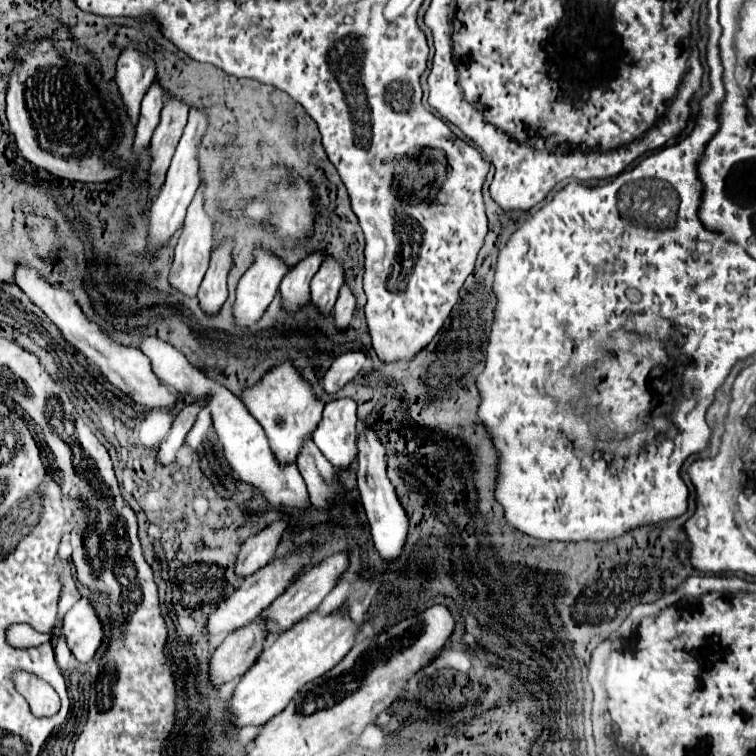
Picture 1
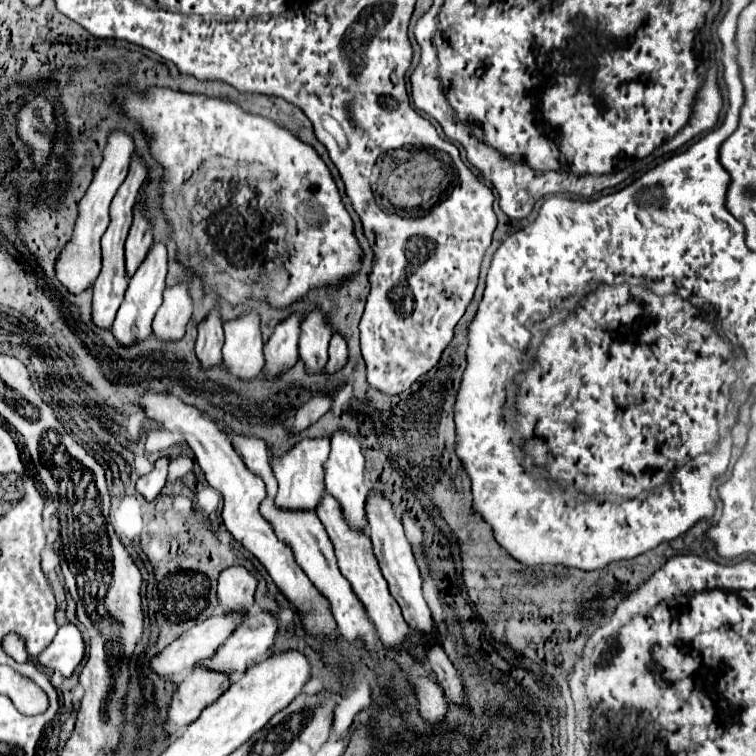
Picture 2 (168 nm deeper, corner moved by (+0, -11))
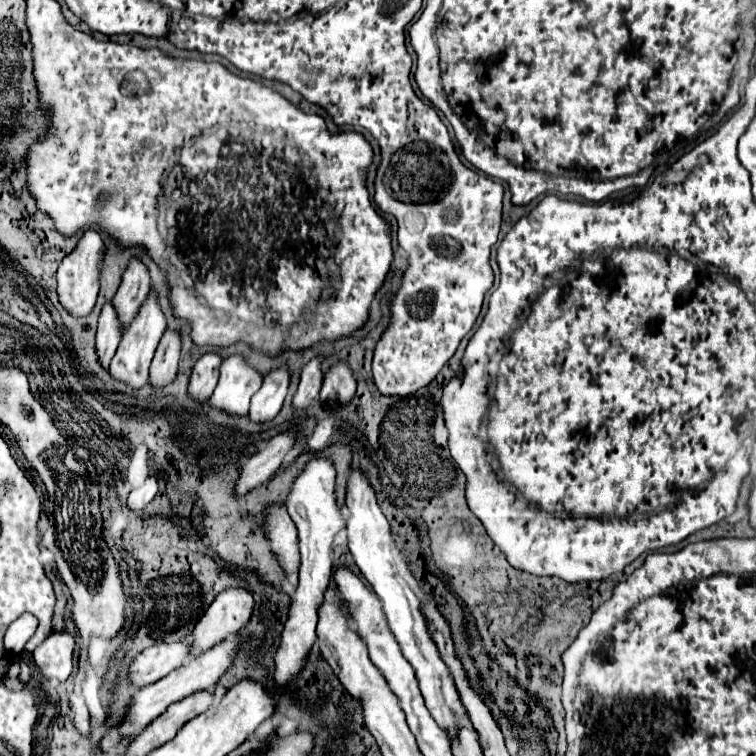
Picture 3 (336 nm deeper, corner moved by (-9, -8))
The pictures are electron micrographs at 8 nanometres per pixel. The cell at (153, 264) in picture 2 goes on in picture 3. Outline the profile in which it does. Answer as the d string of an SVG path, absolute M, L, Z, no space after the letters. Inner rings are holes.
M149 294L145 304L141 306L141 312L137 314L137 320L133 320L131 328L123 334L123 338L119 342L119 348L117 348L113 362L111 362L111 368L109 368L111 376L115 380L131 386L133 390L143 388L149 382L149 364L153 360L155 348L157 348L163 332L165 332L165 316L163 316L159 304L155 302L155 296Z

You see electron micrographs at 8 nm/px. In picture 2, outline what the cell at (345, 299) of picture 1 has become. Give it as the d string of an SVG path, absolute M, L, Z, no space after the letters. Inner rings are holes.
M334 329L332 341L330 341L330 359L326 365L326 373L336 373L338 369L344 367L346 359L348 359L348 347L346 347L346 339L342 337L342 333L338 329Z

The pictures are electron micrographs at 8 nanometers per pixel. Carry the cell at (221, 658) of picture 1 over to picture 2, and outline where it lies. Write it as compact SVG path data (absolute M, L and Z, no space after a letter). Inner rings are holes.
M196 667L176 689L172 703L170 703L170 713L166 721L166 731L174 737L182 733L186 725L196 721L200 713L212 705L224 691L230 687L230 677L228 673L222 671L210 671L206 667Z

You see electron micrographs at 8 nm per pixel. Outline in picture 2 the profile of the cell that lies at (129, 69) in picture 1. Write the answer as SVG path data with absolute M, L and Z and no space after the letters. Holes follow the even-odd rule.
M114 127L108 135L108 143L104 147L104 159L102 159L100 167L96 169L94 181L80 201L80 215L76 221L74 235L68 241L68 245L64 247L64 251L60 253L60 259L56 261L56 275L58 275L60 283L68 287L70 293L80 293L80 291L88 289L100 273L100 239L110 223L108 207L110 207L110 201L114 199L118 187L126 179L132 151L134 151L134 137L128 131Z

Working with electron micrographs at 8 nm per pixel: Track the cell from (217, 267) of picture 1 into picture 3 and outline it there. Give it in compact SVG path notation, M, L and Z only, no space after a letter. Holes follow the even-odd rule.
M205 354L197 360L187 386L187 394L195 402L205 404L209 400L209 396L213 394L213 388L217 386L219 366L221 366L221 358L217 354Z

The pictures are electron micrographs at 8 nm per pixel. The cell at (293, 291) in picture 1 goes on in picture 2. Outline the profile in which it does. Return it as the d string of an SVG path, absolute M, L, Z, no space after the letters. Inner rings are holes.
M302 311L290 313L284 321L274 327L268 343L264 345L266 357L266 377L276 377L298 361L298 339L300 339L300 321Z

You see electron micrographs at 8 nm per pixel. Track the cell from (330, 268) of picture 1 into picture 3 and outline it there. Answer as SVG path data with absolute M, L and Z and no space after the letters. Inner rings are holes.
M313 358L303 374L301 374L301 382L297 388L297 394L293 396L293 410L305 410L309 408L309 404L317 398L319 390L323 384L323 372L321 372L321 360Z

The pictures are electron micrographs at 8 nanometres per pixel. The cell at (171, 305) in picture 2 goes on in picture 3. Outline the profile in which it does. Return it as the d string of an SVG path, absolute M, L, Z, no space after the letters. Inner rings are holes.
M177 332L163 334L151 364L151 386L155 390L161 390L175 380L177 362L179 362L179 346L181 346L181 340Z

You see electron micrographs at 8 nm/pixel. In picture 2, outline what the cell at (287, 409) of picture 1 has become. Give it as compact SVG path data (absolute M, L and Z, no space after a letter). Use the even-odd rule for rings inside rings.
M316 437L316 439L298 441L282 457L272 459L270 465L272 465L274 477L278 481L276 505L286 507L286 509L314 509L322 497L322 491L324 491L322 463L328 459L328 453L330 453L330 441L326 437Z

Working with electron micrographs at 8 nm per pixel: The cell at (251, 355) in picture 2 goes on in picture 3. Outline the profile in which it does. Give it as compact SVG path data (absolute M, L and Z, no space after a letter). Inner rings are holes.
M229 356L221 364L219 384L209 404L231 416L245 416L249 412L251 396L261 386L263 378L241 356Z

